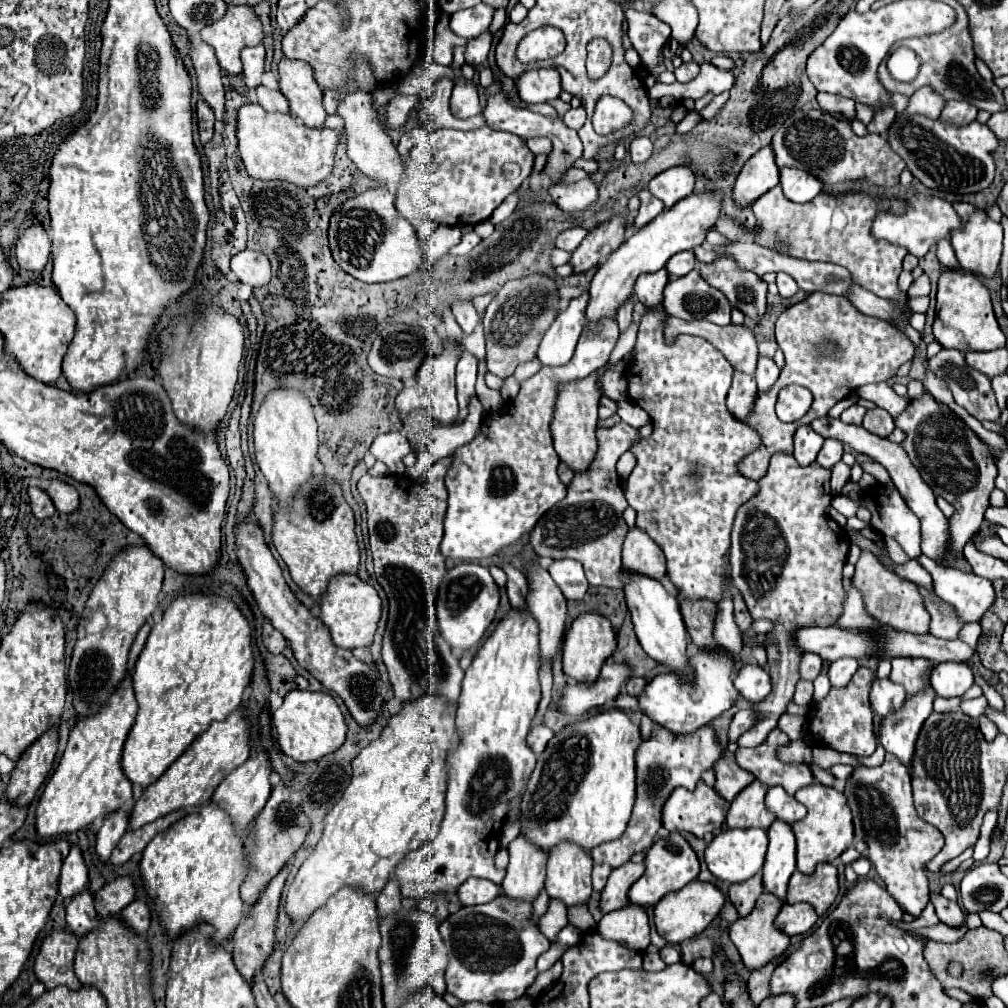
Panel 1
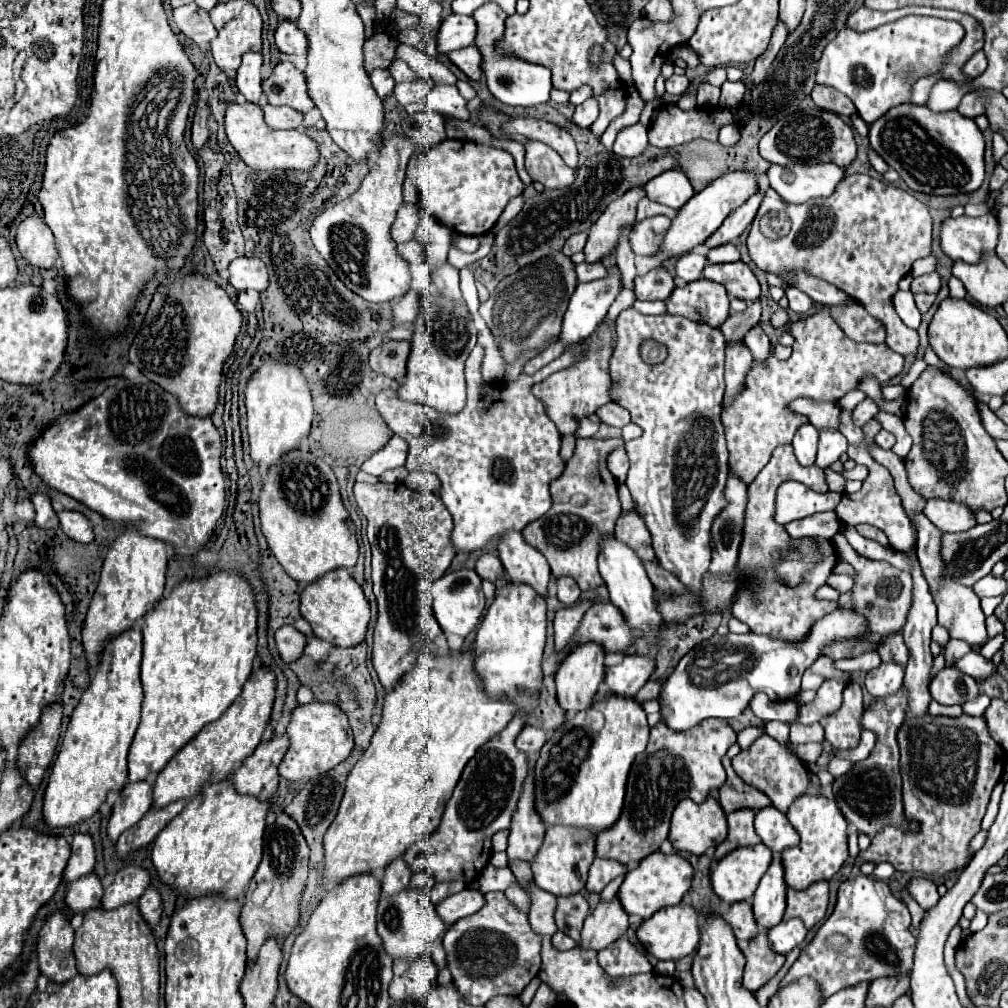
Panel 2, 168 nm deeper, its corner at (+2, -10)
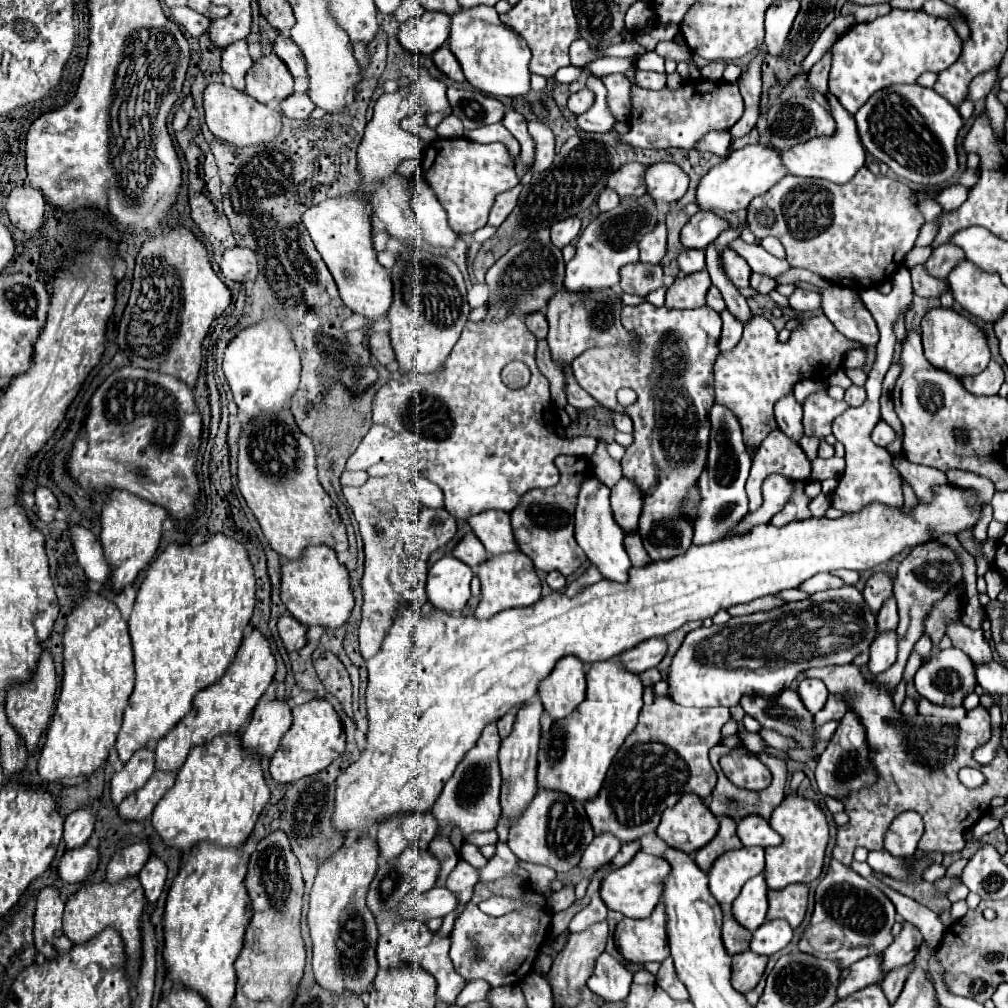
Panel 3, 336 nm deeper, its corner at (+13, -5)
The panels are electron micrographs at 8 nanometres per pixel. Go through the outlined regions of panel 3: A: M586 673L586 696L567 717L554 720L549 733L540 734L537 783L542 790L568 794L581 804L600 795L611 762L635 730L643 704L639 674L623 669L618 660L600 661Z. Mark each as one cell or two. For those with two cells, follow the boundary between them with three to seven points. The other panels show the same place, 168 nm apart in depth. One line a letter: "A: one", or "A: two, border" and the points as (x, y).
A: one

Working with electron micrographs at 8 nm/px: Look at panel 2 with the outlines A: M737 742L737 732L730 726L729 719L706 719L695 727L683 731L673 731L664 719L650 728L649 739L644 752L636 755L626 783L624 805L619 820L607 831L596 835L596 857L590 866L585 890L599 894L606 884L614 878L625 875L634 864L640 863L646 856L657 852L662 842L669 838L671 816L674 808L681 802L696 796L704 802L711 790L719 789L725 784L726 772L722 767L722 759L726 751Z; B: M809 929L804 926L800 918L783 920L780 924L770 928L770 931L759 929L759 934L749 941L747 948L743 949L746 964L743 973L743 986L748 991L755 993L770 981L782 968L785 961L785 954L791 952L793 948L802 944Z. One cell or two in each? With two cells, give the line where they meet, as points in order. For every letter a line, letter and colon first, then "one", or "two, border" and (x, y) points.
A: two, border (596, 857), (612, 858), (631, 866)
B: two, border (767, 931), (766, 939), (769, 947), (773, 951), (784, 955)

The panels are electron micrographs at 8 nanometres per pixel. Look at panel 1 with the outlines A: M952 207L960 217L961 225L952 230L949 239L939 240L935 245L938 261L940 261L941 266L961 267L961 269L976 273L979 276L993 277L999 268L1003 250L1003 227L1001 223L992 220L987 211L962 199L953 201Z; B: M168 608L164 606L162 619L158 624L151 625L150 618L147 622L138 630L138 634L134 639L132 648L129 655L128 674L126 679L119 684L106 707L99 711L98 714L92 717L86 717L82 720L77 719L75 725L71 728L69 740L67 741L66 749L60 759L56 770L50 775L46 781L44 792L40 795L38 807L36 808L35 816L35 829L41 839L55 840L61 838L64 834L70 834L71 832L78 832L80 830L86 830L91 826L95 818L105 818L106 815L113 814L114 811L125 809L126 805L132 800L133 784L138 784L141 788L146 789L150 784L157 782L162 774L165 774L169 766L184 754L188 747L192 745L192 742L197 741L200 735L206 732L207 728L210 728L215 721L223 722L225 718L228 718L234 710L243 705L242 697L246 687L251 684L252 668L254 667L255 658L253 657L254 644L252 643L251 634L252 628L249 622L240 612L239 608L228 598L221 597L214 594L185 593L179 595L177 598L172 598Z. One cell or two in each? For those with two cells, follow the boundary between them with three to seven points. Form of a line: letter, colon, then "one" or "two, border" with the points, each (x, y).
A: two, border (949, 239), (954, 253), (959, 266)
B: two, border (153, 625), (130, 671), (137, 709), (123, 743), (120, 765), (125, 777), (132, 784)

